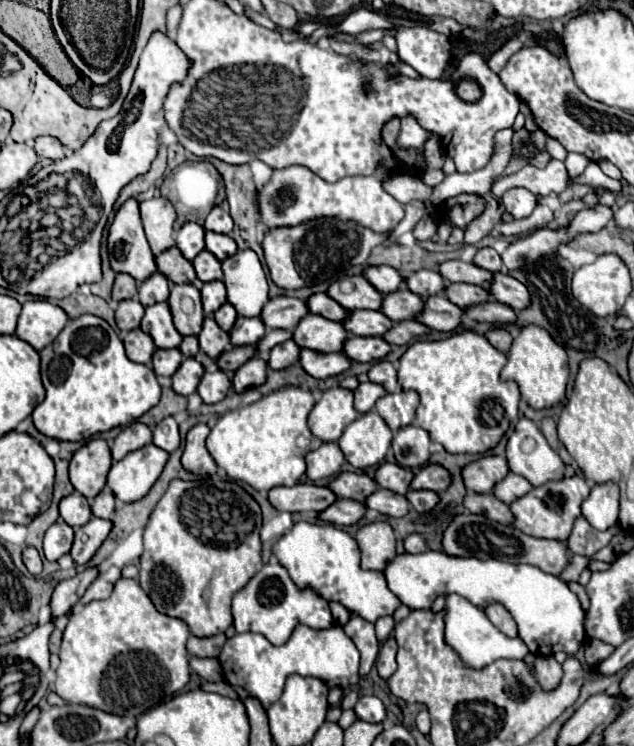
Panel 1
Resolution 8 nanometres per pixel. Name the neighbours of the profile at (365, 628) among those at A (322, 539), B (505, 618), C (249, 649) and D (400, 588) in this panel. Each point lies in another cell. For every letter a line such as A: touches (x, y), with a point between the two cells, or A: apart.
A: touches (362, 616)
B: apart
C: touches (356, 649)
D: apart

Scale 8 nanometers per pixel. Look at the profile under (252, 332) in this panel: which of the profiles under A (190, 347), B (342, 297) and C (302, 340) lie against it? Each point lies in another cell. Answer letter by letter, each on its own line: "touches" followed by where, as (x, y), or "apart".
A: apart
B: apart
C: apart

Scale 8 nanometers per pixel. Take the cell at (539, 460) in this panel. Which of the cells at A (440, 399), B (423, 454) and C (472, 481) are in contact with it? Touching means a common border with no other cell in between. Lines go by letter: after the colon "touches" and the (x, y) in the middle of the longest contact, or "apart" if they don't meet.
A: touches (512, 426)
B: apart
C: touches (507, 463)

